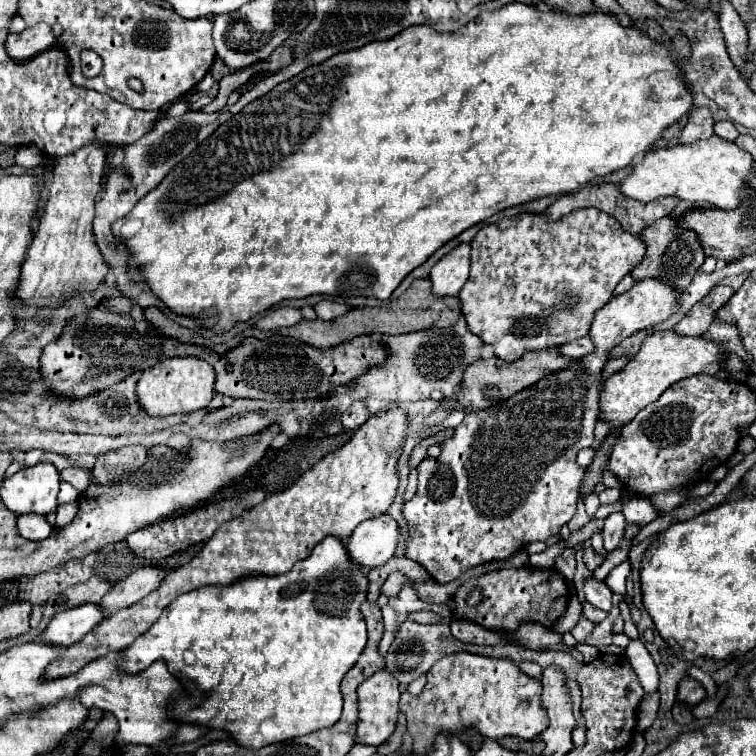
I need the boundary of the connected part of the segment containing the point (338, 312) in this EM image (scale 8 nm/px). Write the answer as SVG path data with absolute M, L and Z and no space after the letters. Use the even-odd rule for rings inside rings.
M321 301L315 305L315 311L317 311L317 317L319 319L325 319L325 321L331 321L335 317L341 317L343 313L347 313L351 307L349 305L343 305L343 303L335 303L335 301Z

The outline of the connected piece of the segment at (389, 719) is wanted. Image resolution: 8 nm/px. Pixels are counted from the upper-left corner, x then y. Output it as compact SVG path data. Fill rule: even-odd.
M381 669L375 675L371 675L369 679L365 679L359 689L359 721L357 721L357 733L355 733L355 743L361 745L373 745L379 747L383 745L389 735L395 731L397 725L397 715L399 715L399 683L395 681L395 677Z

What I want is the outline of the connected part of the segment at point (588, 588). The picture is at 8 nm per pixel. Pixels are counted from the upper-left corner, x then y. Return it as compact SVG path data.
M587 579L585 581L585 597L591 605L595 605L597 609L603 609L603 611L609 611L611 609L611 589L605 585L605 583L597 583L595 579Z

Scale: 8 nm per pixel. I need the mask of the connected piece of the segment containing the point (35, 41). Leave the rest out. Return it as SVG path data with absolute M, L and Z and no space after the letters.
M39 23L35 27L25 29L19 35L9 35L5 41L7 55L11 55L15 61L29 61L31 57L37 57L45 49L49 49L55 43L55 37L51 33L51 27L45 23Z

